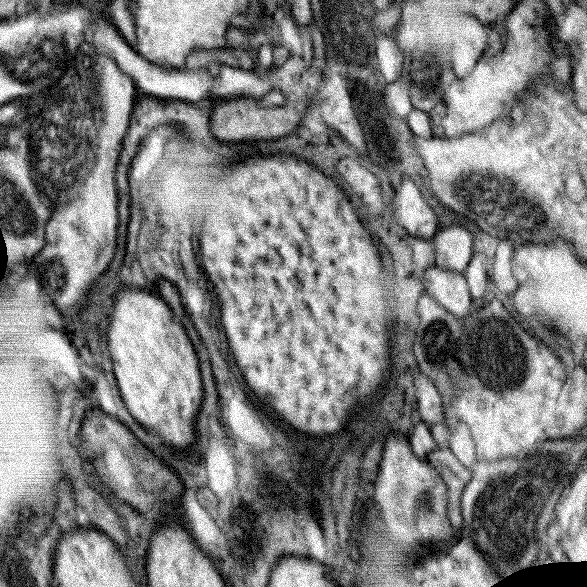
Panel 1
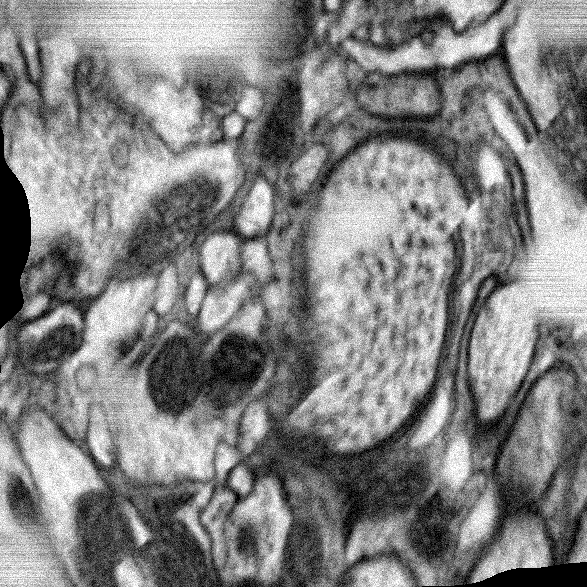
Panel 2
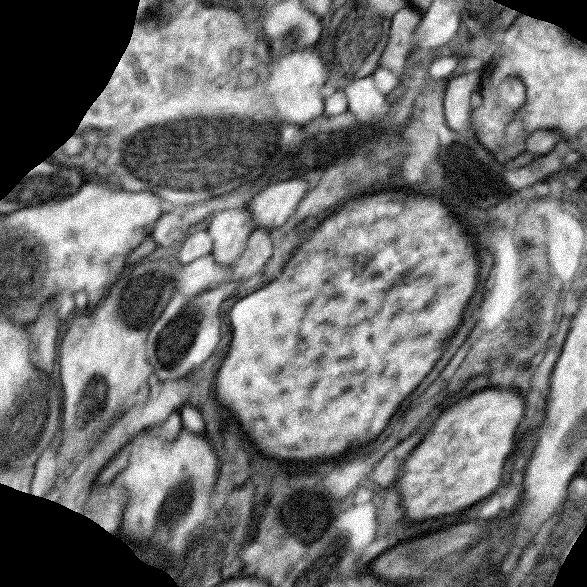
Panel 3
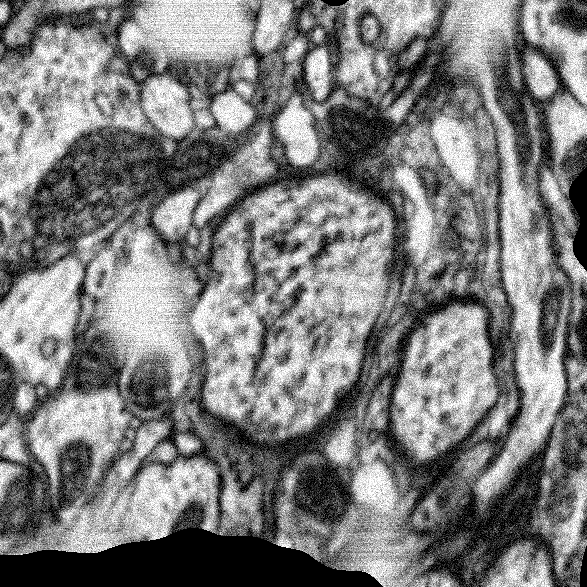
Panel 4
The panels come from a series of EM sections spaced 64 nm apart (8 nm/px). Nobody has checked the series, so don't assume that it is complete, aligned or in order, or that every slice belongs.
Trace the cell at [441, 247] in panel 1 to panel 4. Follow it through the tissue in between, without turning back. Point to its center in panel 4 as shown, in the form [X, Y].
[147, 254]

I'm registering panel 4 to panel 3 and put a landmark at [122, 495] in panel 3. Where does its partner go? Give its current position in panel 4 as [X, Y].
[135, 532]

